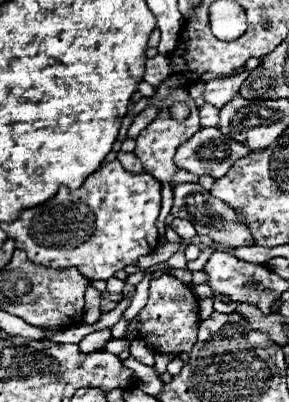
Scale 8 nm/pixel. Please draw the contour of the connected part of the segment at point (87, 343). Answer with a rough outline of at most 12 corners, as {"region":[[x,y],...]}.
{"region":[[111,328],[87,334],[79,348],[101,350],[111,340]]}

